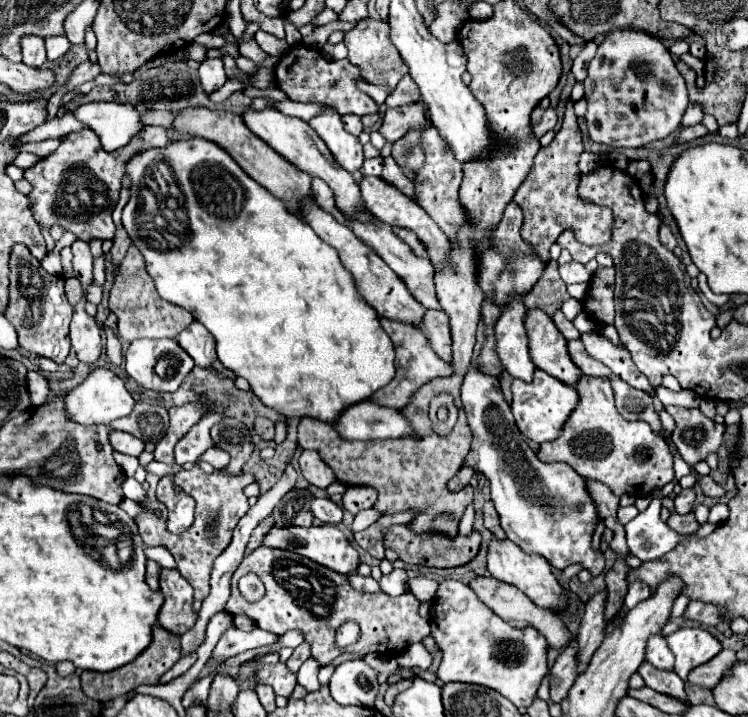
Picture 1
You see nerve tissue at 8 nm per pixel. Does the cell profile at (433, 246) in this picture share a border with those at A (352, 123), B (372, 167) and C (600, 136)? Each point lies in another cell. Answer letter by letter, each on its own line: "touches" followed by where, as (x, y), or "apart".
A: apart
B: touches (372, 175)
C: apart

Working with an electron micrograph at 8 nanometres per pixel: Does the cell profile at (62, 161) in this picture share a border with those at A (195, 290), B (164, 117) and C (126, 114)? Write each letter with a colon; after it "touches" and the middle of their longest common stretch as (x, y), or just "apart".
A: touches (144, 151)
B: touches (159, 125)
C: touches (101, 144)

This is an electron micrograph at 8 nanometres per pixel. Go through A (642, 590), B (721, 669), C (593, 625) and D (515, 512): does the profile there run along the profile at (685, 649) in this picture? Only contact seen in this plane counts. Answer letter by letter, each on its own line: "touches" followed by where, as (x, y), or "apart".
A: apart
B: touches (704, 663)
C: apart
D: apart

